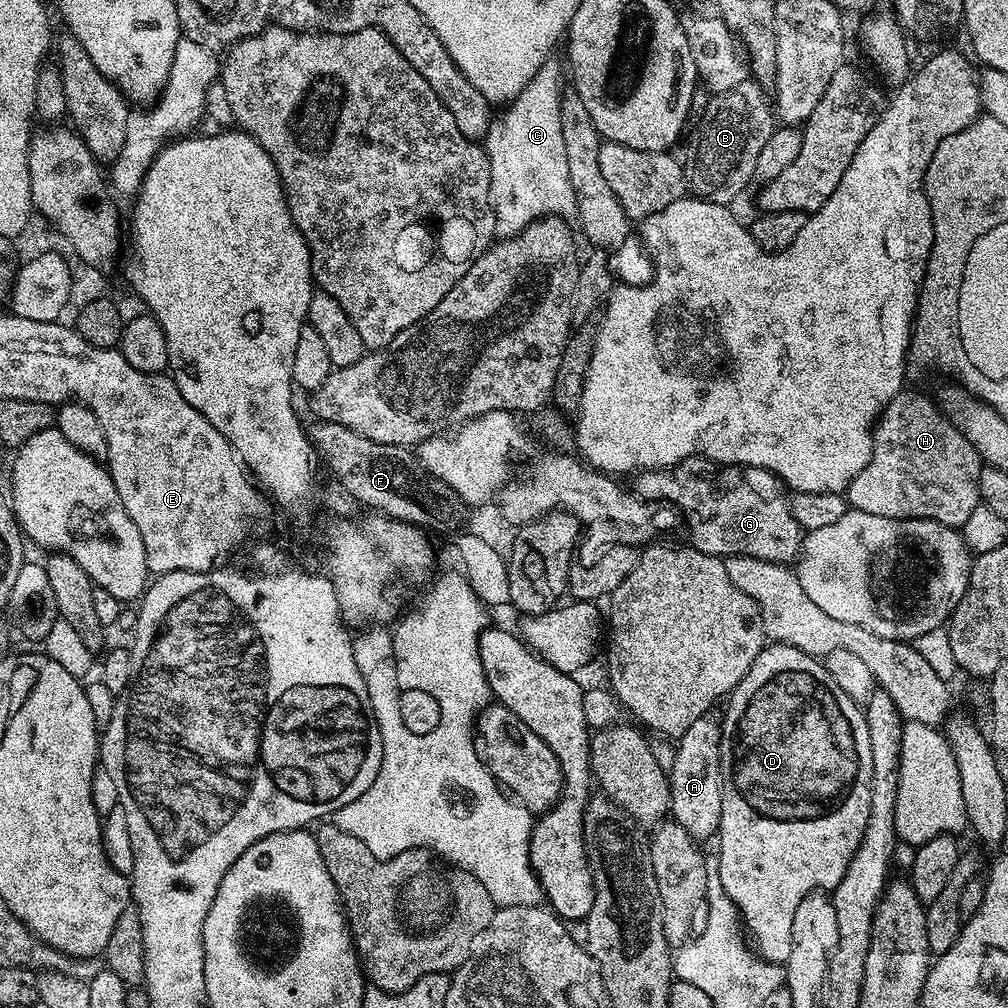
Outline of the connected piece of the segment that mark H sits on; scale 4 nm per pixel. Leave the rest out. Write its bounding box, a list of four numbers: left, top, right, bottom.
[847,391,982,526]

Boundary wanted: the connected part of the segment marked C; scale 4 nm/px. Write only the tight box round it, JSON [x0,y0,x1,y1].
[482,62,576,236]

